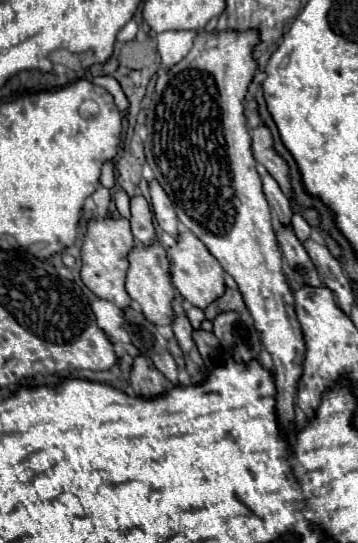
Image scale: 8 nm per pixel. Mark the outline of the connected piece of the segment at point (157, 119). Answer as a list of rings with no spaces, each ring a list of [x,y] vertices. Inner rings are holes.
[[[199,32],[191,52],[173,66],[167,76],[161,76],[151,98],[151,106],[145,110],[145,158],[155,174],[155,180],[163,186],[171,198],[177,218],[189,228],[207,250],[219,260],[225,272],[233,276],[239,292],[255,320],[255,328],[263,334],[263,346],[273,356],[275,386],[277,386],[277,414],[285,432],[293,430],[295,388],[301,376],[301,362],[305,354],[303,336],[295,318],[295,300],[281,268],[281,254],[273,232],[273,218],[261,190],[261,176],[255,170],[255,158],[251,154],[251,136],[247,132],[247,120],[243,114],[243,100],[247,86],[257,70],[257,62],[251,58],[253,44],[257,44],[255,32]]]

